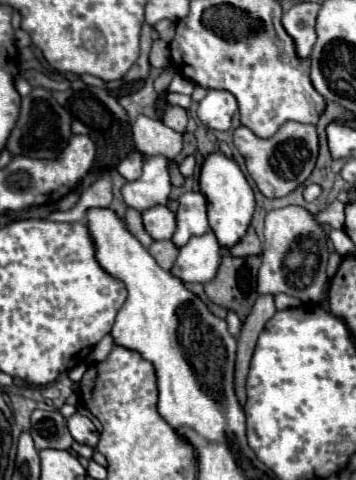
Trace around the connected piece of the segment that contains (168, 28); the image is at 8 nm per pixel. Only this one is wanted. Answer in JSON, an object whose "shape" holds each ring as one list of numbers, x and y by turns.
{"shape":[[169,19,159,21,159,23,155,25,155,29,157,29,157,33,161,35,161,39,163,39,163,41,171,41,171,39,173,39,173,35,175,35,175,23,173,23,173,21,169,21]]}

